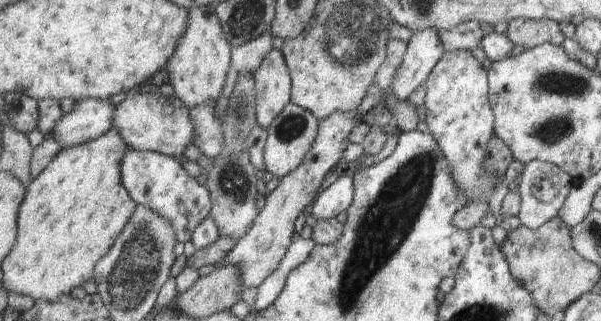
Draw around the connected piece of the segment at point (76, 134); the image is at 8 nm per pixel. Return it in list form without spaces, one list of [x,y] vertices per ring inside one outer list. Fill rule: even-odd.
[[[88,98],[75,102],[73,111],[64,113],[53,127],[51,135],[57,137],[61,149],[93,141],[108,133],[114,125],[117,105],[108,99]]]

